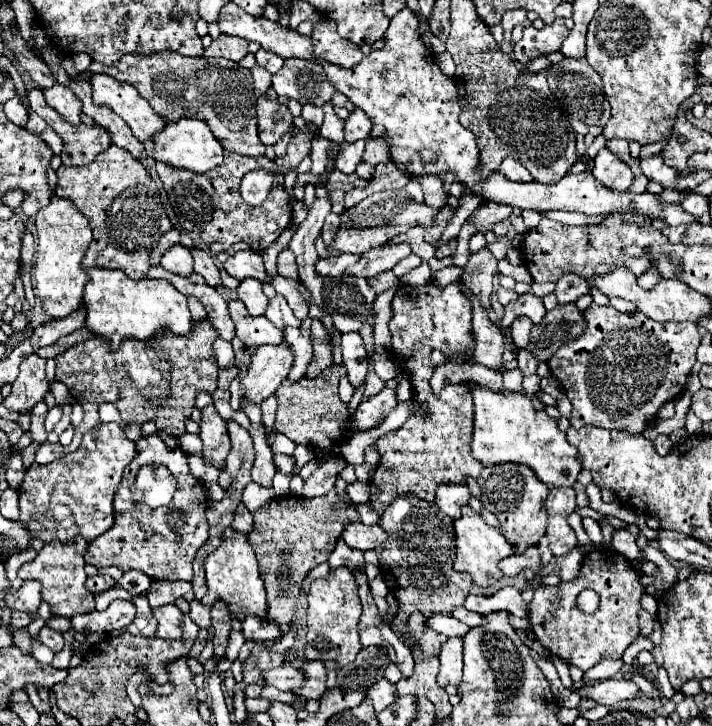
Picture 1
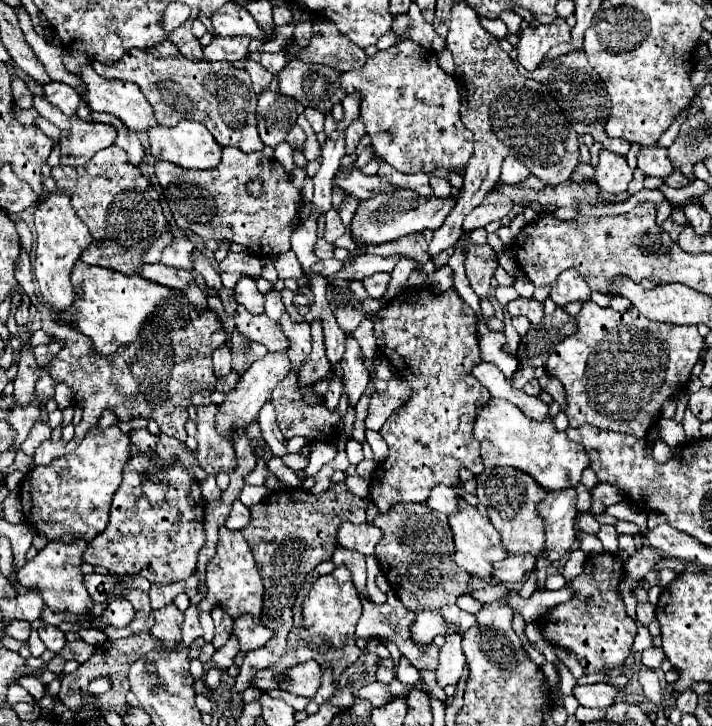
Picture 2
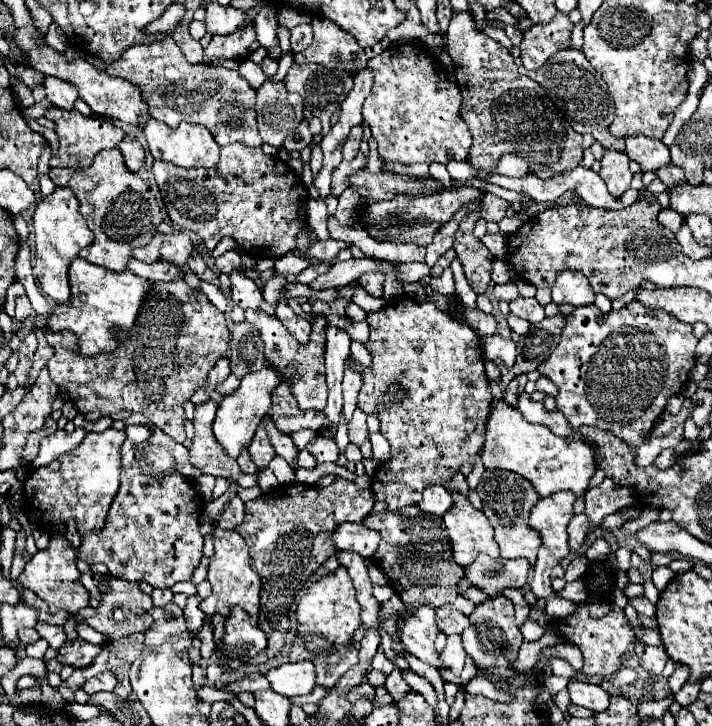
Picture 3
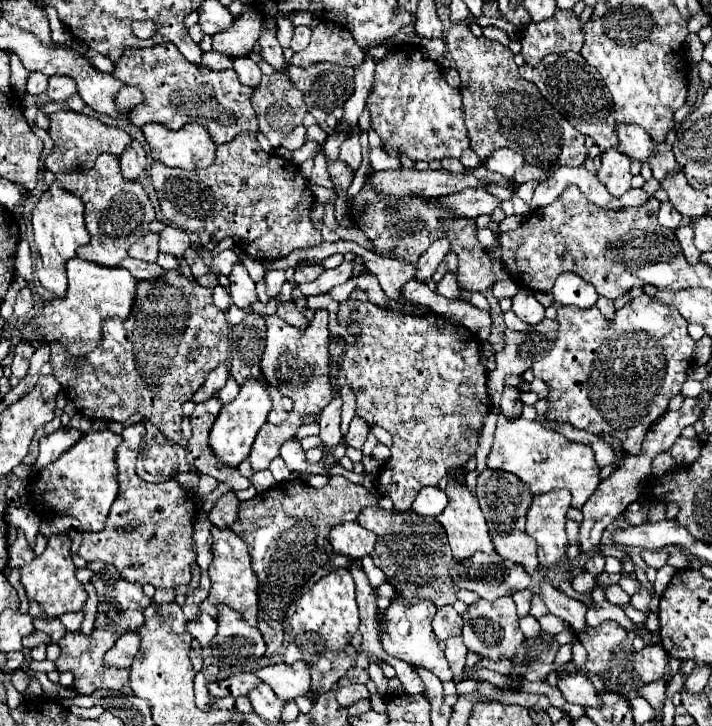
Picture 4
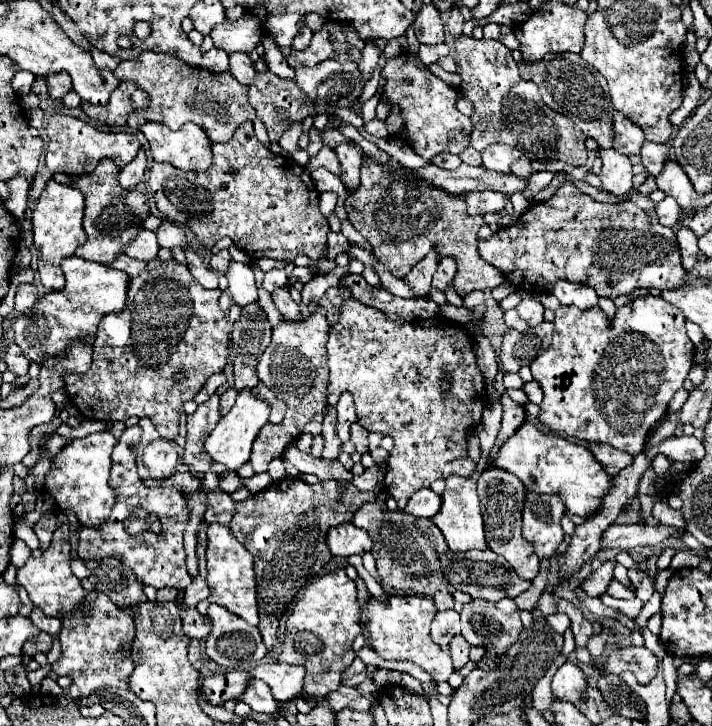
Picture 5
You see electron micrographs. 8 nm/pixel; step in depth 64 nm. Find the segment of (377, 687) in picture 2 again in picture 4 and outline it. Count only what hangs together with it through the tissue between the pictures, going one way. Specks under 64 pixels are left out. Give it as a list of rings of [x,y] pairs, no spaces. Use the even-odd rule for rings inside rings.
[[[352,684],[352,686],[340,688],[338,694],[336,694],[336,700],[342,706],[350,706],[350,704],[354,704],[360,698],[370,698],[370,692],[368,692],[368,688],[364,684]]]

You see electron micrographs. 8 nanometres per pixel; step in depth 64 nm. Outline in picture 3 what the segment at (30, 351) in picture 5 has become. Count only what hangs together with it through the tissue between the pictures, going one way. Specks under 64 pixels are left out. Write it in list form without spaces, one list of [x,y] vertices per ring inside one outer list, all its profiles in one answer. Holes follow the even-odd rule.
[[[76,258],[68,270],[72,300],[68,304],[56,304],[48,320],[52,330],[74,330],[84,354],[114,352],[122,342],[130,340],[132,326],[140,316],[140,310],[148,298],[148,292],[154,288],[154,282],[136,276],[130,270],[112,272],[102,266],[88,264],[82,258]]]

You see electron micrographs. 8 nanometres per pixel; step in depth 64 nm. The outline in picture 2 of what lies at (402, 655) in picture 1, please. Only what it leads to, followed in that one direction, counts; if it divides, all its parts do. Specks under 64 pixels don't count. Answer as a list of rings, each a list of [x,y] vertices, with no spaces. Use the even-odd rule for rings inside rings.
[[[400,656],[400,662],[398,662],[398,666],[396,666],[396,672],[398,672],[398,680],[400,680],[402,684],[412,684],[412,686],[424,690],[418,670],[406,660],[406,656]]]

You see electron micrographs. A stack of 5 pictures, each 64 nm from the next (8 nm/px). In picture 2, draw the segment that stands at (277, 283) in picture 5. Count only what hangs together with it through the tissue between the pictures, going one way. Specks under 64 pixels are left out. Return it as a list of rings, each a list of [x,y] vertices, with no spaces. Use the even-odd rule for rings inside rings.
[[[276,290],[268,292],[266,294],[266,316],[272,318],[274,322],[280,322],[280,318],[284,316],[284,312],[288,312],[288,310],[286,310],[286,306],[282,302],[280,292],[276,292]]]

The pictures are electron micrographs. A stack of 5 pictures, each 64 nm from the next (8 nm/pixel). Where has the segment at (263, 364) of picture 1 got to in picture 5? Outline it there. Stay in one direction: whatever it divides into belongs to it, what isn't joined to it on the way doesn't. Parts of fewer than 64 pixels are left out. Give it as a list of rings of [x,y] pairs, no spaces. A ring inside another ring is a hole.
[[[244,388],[238,392],[236,404],[230,408],[228,414],[224,414],[216,428],[210,432],[210,436],[204,442],[204,450],[210,454],[210,458],[214,462],[224,464],[228,470],[238,470],[248,458],[250,458],[250,450],[252,444],[260,432],[260,428],[268,422],[268,414],[270,414],[270,404],[266,400],[262,400],[258,394],[254,394],[250,388]]]

